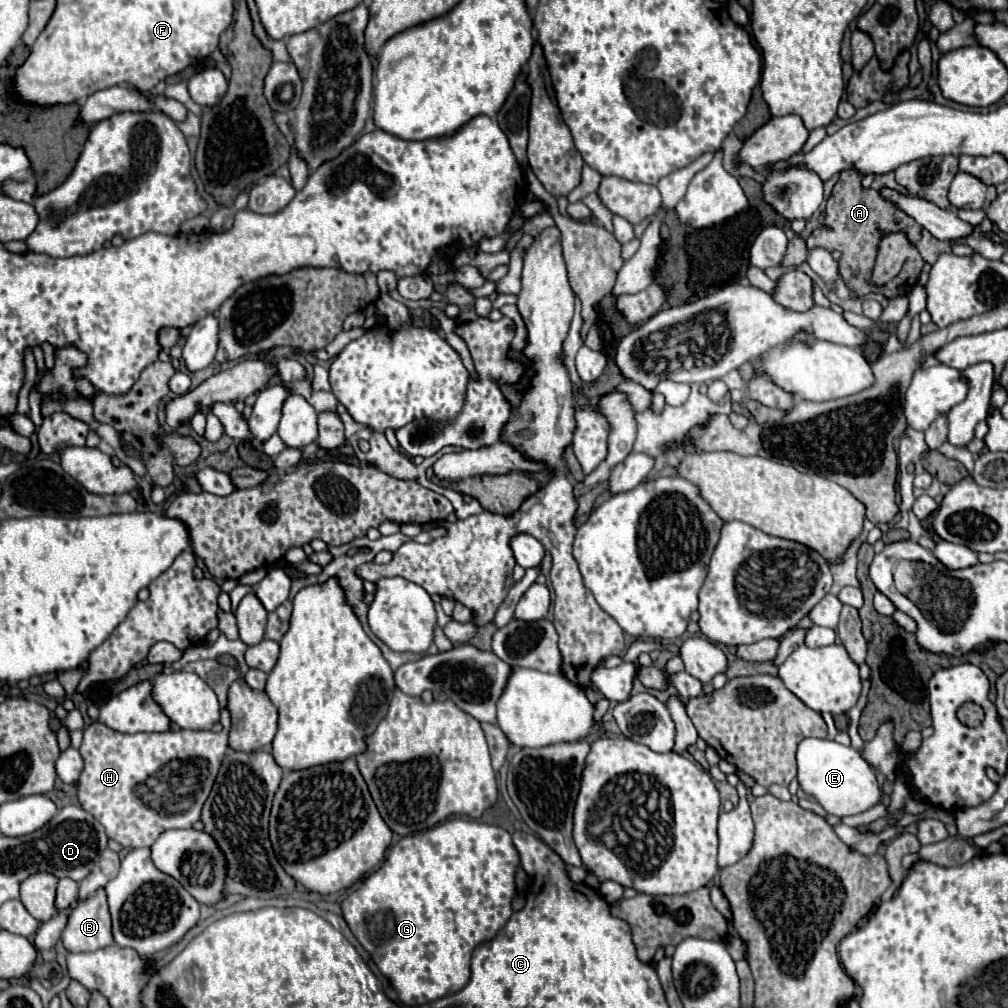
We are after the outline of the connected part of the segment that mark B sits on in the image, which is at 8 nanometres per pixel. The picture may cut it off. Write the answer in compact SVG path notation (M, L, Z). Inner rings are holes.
M103 888L73 904L61 942L69 952L91 952L113 944L111 916Z

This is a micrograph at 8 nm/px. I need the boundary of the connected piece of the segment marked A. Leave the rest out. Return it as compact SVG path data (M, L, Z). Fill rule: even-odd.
M845 170L845 172L841 172L839 182L835 184L831 198L827 200L825 222L819 226L819 230L815 230L809 236L807 248L809 250L813 250L813 248L839 250L843 254L841 260L839 260L839 272L841 272L845 284L851 290L855 290L857 296L865 296L869 292L877 292L877 294L883 294L887 298L907 296L915 288L917 278L921 274L921 268L923 268L923 258L921 256L913 262L905 262L903 270L883 286L873 284L871 272L873 272L873 266L875 266L879 242L885 234L903 232L903 234L907 234L909 242L915 244L915 242L921 240L921 230L923 228L913 218L909 218L901 208L893 206L893 202L881 198L881 194L877 190L871 190L871 188L863 190L861 188L861 176L855 170ZM907 264L911 264L911 266L907 268Z

